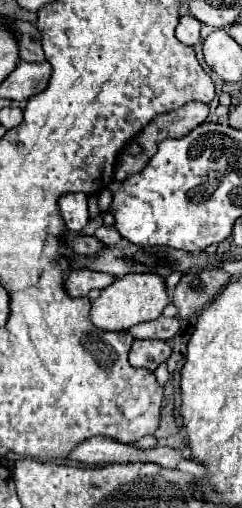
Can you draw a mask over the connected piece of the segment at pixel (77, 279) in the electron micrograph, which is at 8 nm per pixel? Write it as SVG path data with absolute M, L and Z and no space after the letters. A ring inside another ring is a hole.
M75 270L75 272L69 272L63 286L67 290L67 294L73 298L79 298L79 296L87 296L89 290L93 288L107 288L115 278L113 276L103 276L103 272L83 272L83 270Z

